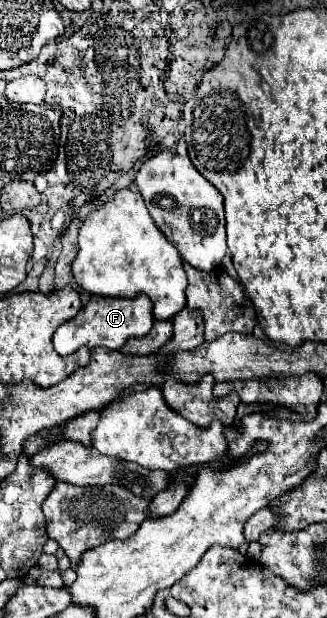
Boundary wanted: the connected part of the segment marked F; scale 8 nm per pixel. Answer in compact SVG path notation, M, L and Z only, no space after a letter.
M92 295L90 301L80 309L80 313L74 319L62 323L56 329L52 343L54 343L56 353L62 357L74 353L82 345L88 345L90 349L92 347L120 349L126 339L144 337L152 325L154 325L152 303L146 295L136 295L136 297L98 297L98 295Z

